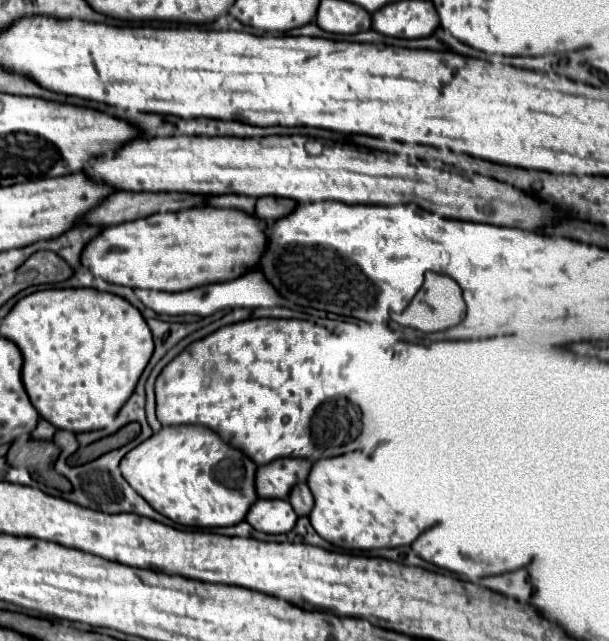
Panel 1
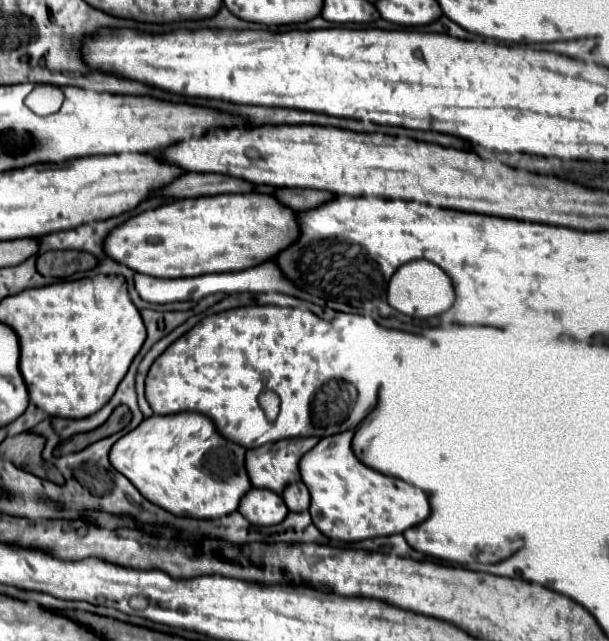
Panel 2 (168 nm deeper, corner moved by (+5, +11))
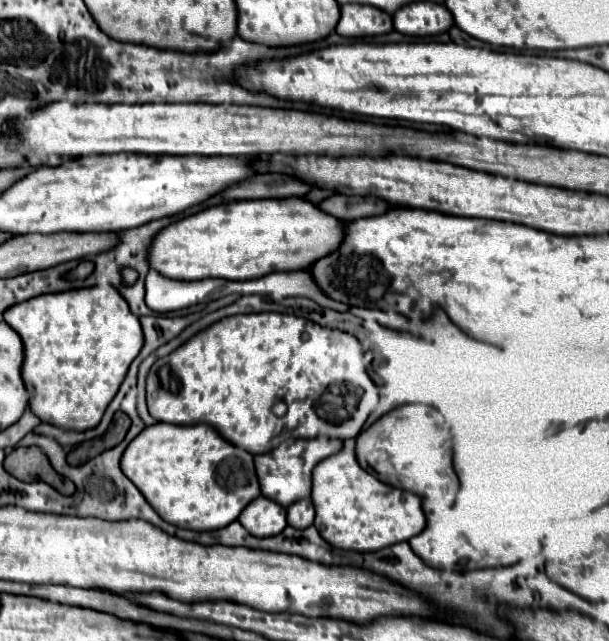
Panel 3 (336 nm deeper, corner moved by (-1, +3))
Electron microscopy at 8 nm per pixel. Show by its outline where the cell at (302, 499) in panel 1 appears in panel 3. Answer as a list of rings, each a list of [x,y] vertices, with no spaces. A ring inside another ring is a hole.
[[[311,499],[297,501],[287,507],[287,523],[295,529],[305,529],[313,525],[313,519],[315,519],[315,509],[313,509]]]

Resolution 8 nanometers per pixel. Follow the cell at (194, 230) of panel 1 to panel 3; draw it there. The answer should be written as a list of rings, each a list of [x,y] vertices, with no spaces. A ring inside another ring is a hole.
[[[301,197],[285,199],[255,199],[255,201],[231,201],[215,205],[183,217],[167,227],[163,227],[147,247],[149,267],[163,277],[177,281],[197,281],[207,277],[221,277],[231,281],[257,279],[275,271],[299,271],[309,267],[309,263],[325,257],[341,243],[341,221],[325,215],[313,203]]]

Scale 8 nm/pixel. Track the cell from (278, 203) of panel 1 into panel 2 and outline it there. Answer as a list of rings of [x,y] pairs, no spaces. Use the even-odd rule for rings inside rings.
[[[279,189],[277,199],[283,205],[289,205],[293,211],[309,211],[335,199],[335,193],[323,193],[315,189]]]

